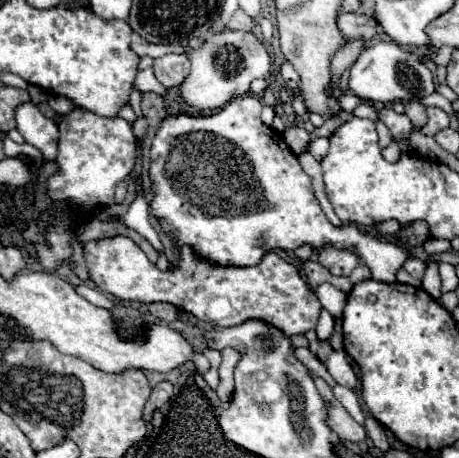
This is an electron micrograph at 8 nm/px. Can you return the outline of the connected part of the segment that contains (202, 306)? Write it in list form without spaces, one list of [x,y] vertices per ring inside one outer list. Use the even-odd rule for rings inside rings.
[[[120,235],[86,243],[84,257],[90,279],[100,291],[126,301],[166,301],[214,327],[232,327],[244,319],[264,319],[290,337],[316,329],[322,311],[318,297],[300,277],[298,267],[292,267],[278,253],[264,255],[256,267],[208,267],[204,259],[196,259],[188,247],[182,247],[178,251],[178,265],[160,271],[132,239]]]

